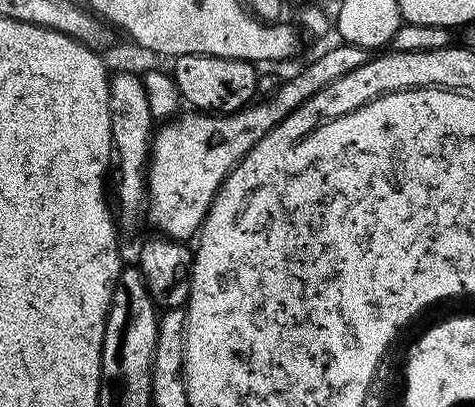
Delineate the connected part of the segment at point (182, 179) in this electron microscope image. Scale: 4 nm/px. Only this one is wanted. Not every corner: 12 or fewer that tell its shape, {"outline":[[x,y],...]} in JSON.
{"outline":[[346,43],[267,100],[186,110],[154,132],[154,230],[193,241],[226,175],[312,94],[364,66]]}

